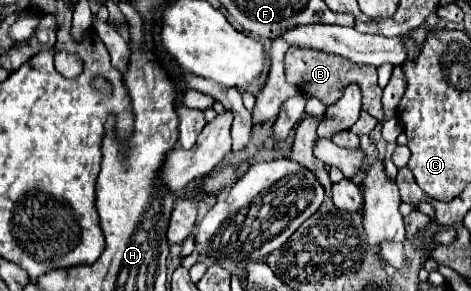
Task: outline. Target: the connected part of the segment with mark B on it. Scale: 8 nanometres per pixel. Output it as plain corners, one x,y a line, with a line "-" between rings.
289,48
285,52
285,76
287,82
295,84
301,92
319,98
325,106
335,104
341,94
343,88
347,84
359,84
361,92
363,92
363,110
369,112
371,116
361,116
355,124
353,124
353,132
367,134
371,132
371,128
375,128
377,120
383,122
383,110
381,110
381,88
377,84
377,68
373,66
361,66
361,64
353,64
347,58
337,58
337,54
325,54
325,52
315,52
315,50
301,50
301,48

